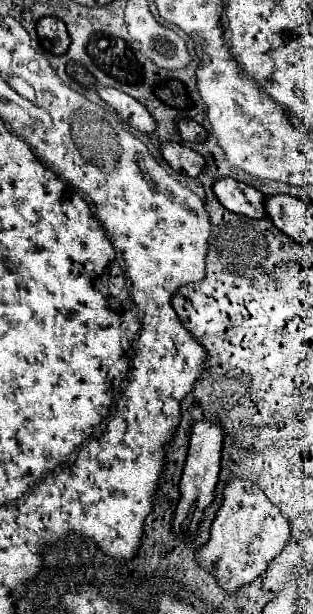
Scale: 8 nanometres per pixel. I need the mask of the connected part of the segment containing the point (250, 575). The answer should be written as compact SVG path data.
M234 478L226 486L224 504L212 524L210 540L196 552L196 562L210 572L226 594L236 594L242 584L256 580L290 540L288 520L250 480Z

